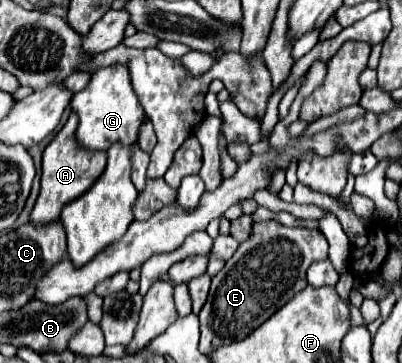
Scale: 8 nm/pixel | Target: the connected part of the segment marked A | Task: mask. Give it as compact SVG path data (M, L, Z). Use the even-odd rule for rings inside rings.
M71 114L67 124L57 132L43 152L43 174L41 174L41 192L31 210L33 224L51 224L59 220L59 214L67 202L79 198L91 188L91 184L101 176L107 164L107 152L89 152L75 142L77 116Z

